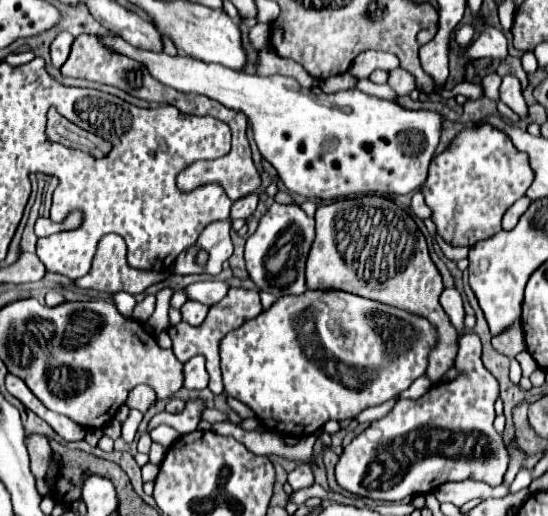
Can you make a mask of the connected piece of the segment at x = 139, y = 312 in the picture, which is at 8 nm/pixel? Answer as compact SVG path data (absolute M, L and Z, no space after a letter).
M146 295L144 301L136 303L132 317L134 317L136 321L140 321L140 323L146 323L146 319L154 313L154 303L156 303L156 297L154 297L154 295Z

